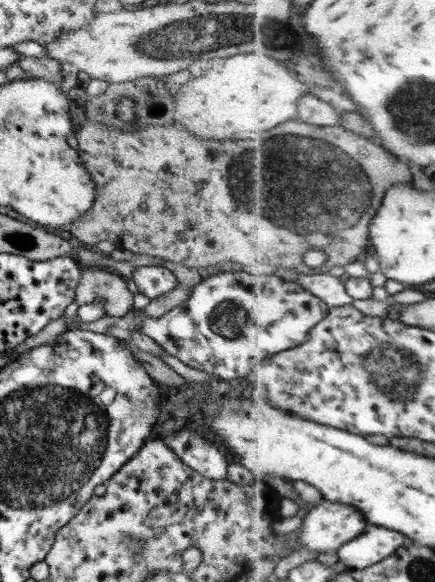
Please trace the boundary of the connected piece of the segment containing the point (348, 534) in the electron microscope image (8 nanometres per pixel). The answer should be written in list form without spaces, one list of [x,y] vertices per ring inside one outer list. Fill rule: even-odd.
[[[326,500],[312,508],[308,516],[298,523],[299,541],[305,548],[314,550],[314,552],[338,552],[347,542],[364,534],[369,528],[368,522],[369,519],[356,506]]]

